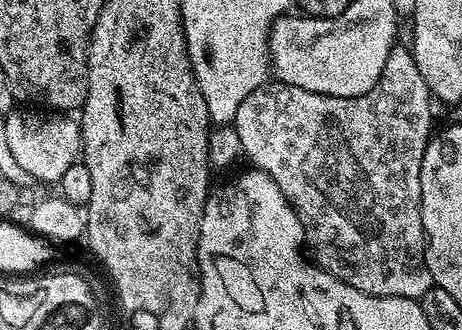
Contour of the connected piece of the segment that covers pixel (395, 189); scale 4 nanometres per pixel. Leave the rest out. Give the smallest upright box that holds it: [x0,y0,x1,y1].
[234,48,434,299]

